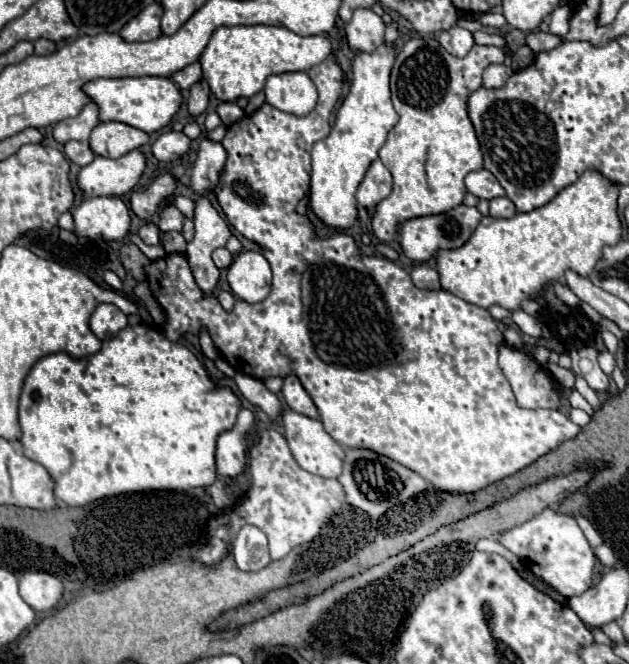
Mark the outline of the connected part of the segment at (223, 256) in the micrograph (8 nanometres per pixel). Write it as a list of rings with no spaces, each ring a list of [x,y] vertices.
[[[216,248],[212,252],[212,260],[214,260],[216,268],[228,268],[232,264],[232,254],[226,248]]]

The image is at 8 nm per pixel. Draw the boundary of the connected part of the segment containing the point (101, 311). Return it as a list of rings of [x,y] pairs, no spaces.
[[[98,304],[96,310],[92,312],[90,318],[90,330],[100,338],[100,340],[110,340],[114,338],[124,326],[126,326],[126,314],[114,306],[114,304]]]

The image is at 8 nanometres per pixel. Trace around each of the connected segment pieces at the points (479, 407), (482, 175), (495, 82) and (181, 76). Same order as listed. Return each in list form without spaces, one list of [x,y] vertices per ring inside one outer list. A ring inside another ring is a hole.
[[[330,54],[324,62],[312,66],[308,76],[318,88],[318,104],[308,116],[298,118],[264,104],[254,114],[228,126],[222,140],[228,160],[214,194],[234,228],[256,228],[256,244],[264,250],[262,254],[274,274],[270,296],[258,304],[236,300],[234,310],[226,312],[214,296],[206,298],[200,292],[186,256],[168,254],[146,266],[150,290],[168,316],[164,336],[178,340],[180,334],[200,334],[200,328],[206,326],[214,346],[236,372],[260,380],[296,374],[314,400],[326,432],[338,444],[346,448],[368,448],[388,456],[412,468],[442,492],[478,492],[496,480],[516,474],[562,442],[574,438],[580,426],[558,410],[518,408],[512,388],[498,368],[498,342],[502,342],[502,332],[498,334],[498,326],[488,310],[448,290],[416,288],[406,270],[388,258],[362,254],[354,238],[344,232],[326,240],[314,238],[314,226],[306,216],[296,212],[296,206],[308,192],[310,150],[330,134],[328,120],[342,94],[344,72],[334,54]],[[172,320],[180,332],[172,330]],[[386,332],[392,336],[390,346],[394,352],[386,352]]]
[[[488,170],[470,172],[466,176],[466,188],[474,196],[486,198],[486,200],[492,200],[492,198],[498,198],[498,196],[506,194],[504,188],[500,186],[500,182],[496,180],[496,176],[492,176],[492,172],[488,172]]]
[[[490,64],[484,70],[484,88],[502,88],[508,76],[512,76],[512,68],[504,64]]]
[[[196,60],[196,62],[192,62],[192,64],[184,66],[182,70],[174,72],[174,74],[170,76],[170,80],[174,80],[174,82],[178,84],[178,88],[180,88],[180,90],[188,90],[188,88],[192,86],[192,84],[196,84],[198,80],[202,80],[202,70],[200,70],[200,62]]]

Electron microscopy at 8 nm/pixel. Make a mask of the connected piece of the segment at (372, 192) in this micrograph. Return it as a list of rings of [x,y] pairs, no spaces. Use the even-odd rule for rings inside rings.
[[[374,160],[356,190],[356,200],[364,208],[376,208],[376,204],[384,200],[390,192],[392,192],[392,174],[380,160]]]

